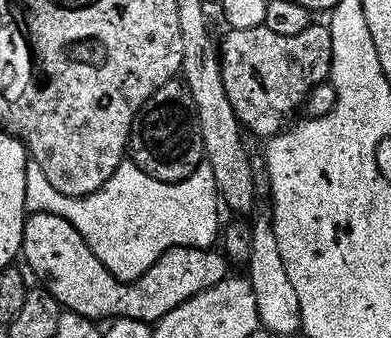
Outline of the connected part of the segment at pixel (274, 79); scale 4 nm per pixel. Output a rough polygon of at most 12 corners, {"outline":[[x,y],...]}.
{"outline":[[328,25],[219,42],[242,127],[272,140],[333,67]]}

